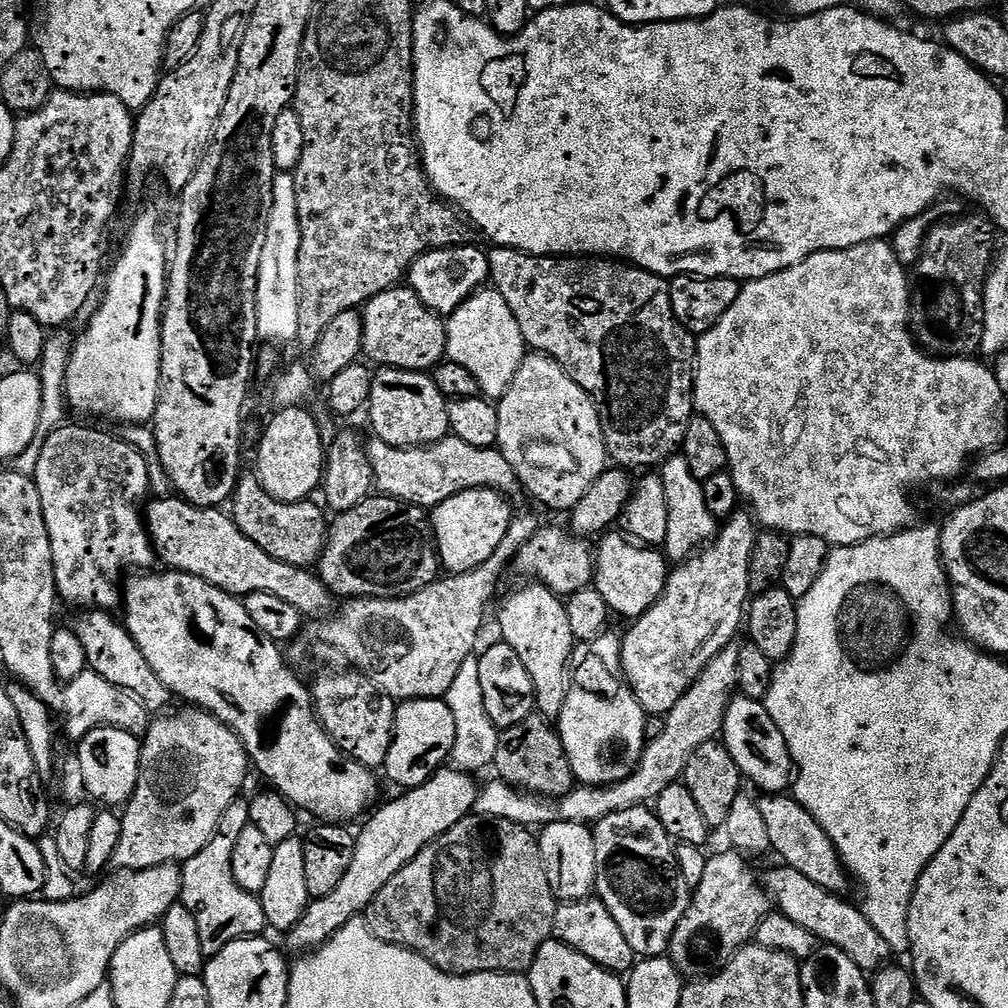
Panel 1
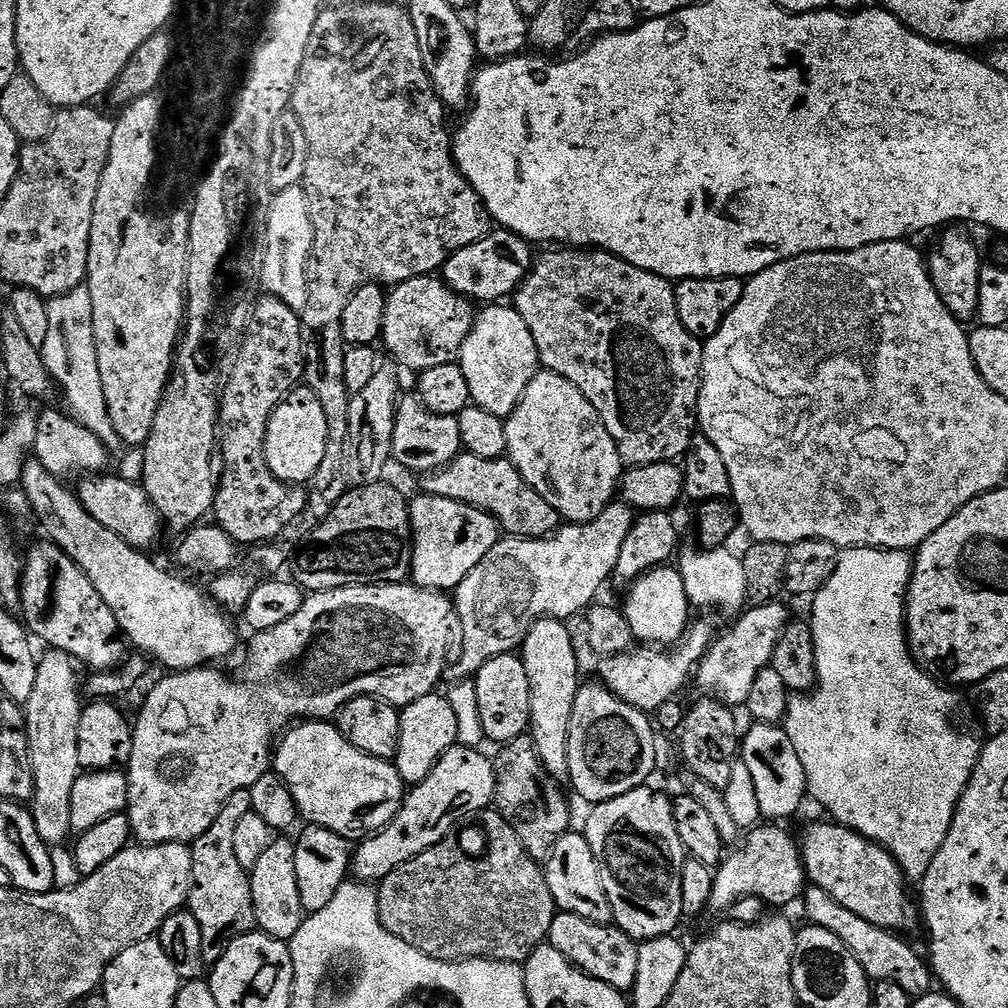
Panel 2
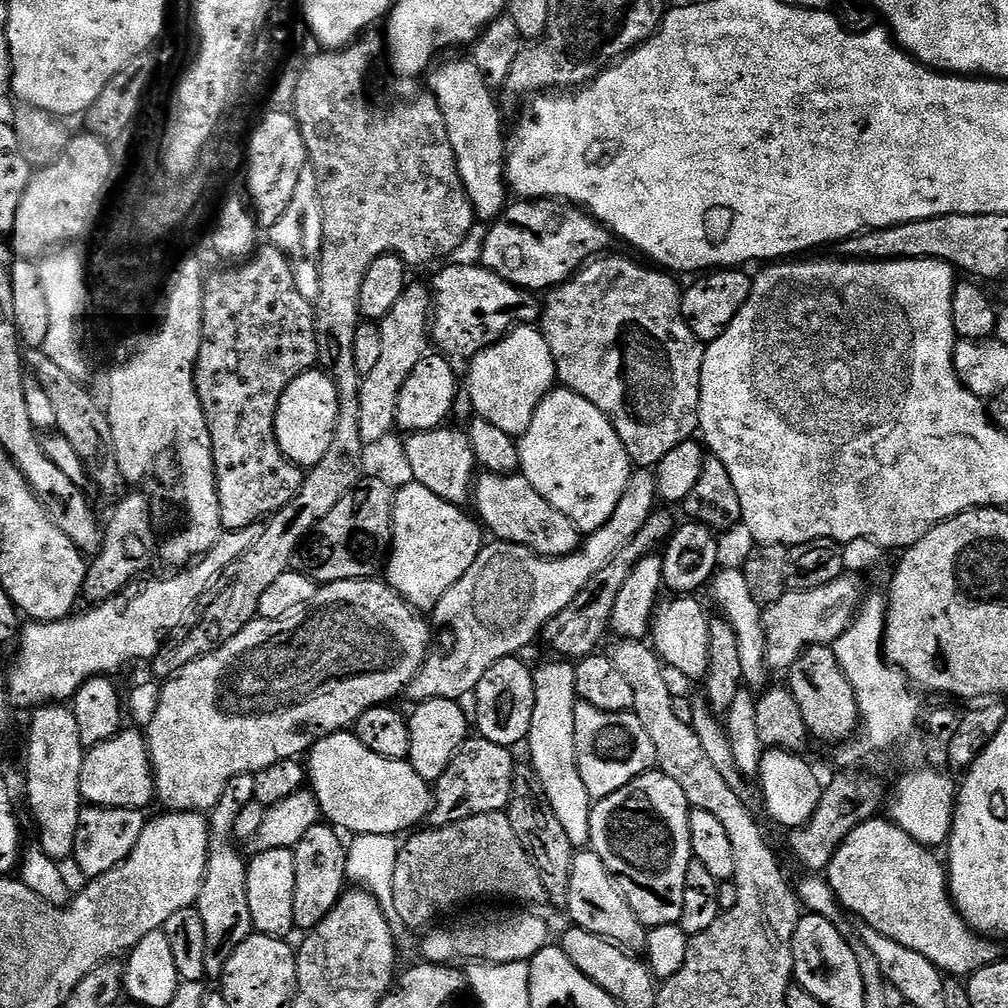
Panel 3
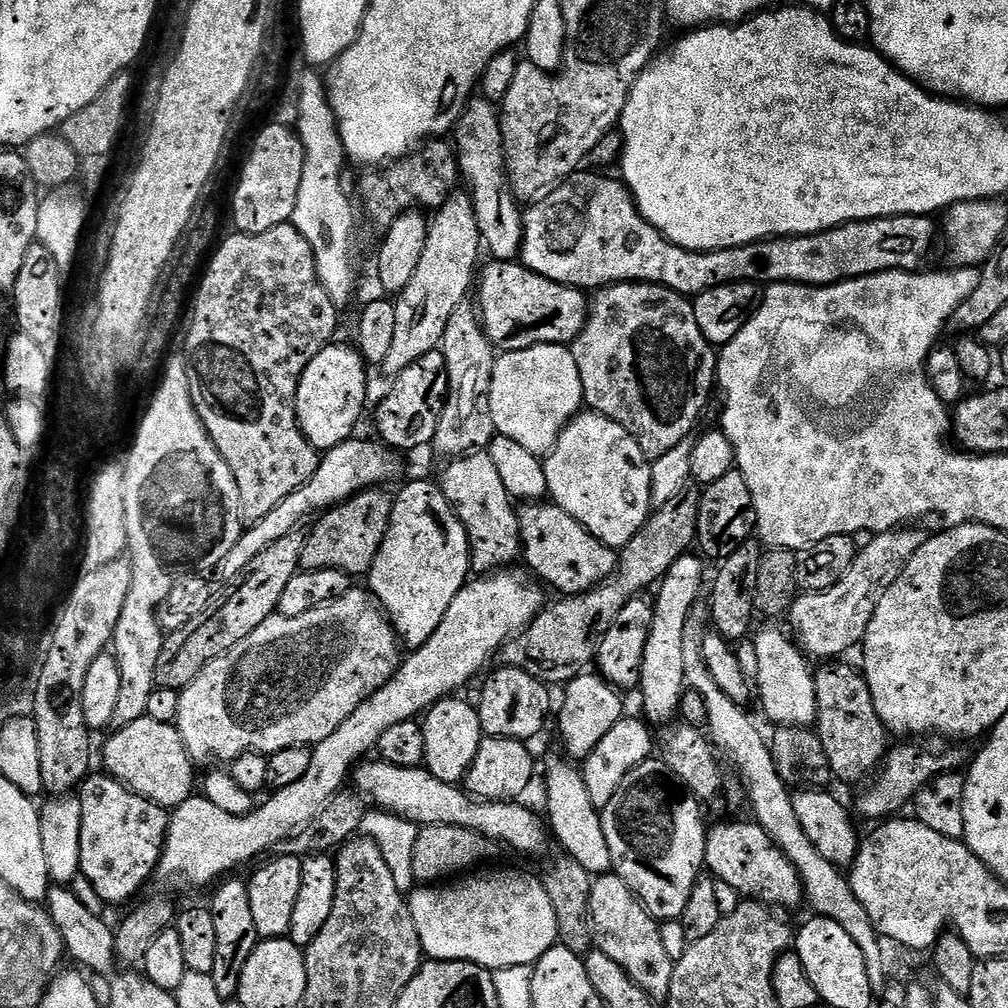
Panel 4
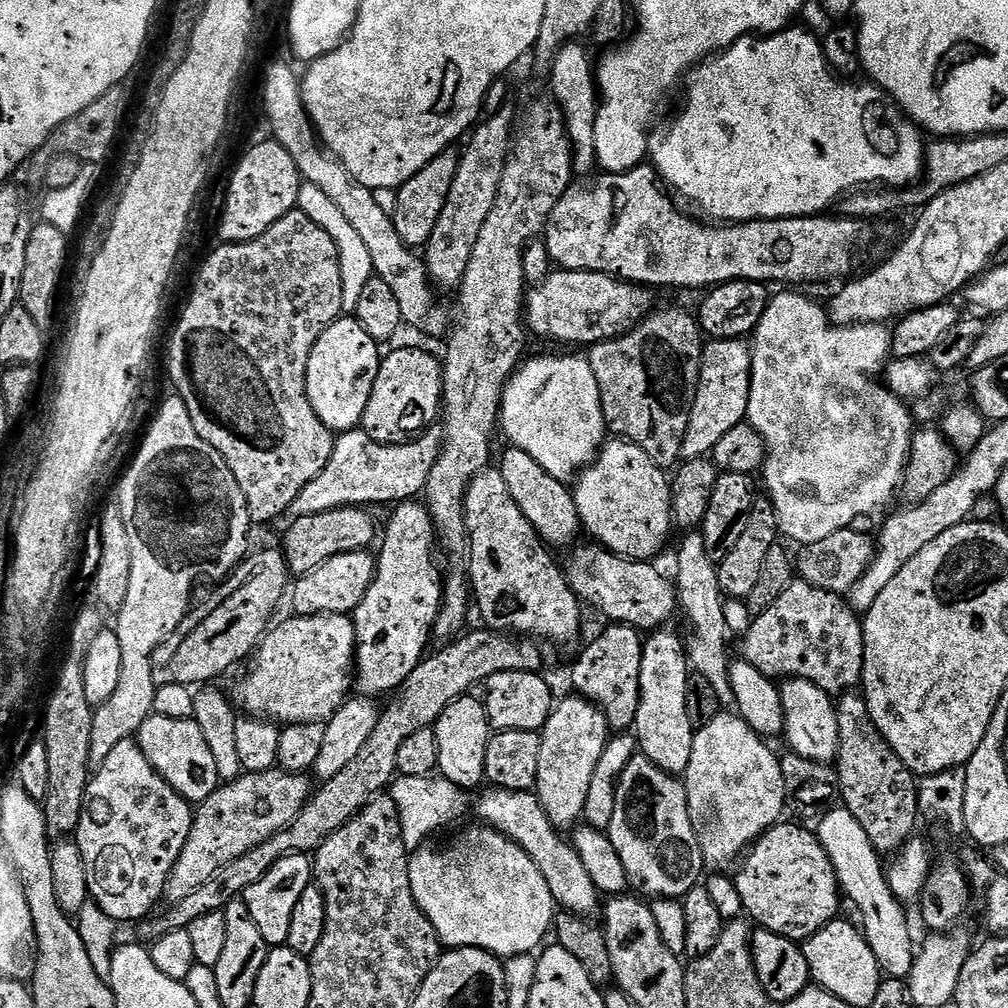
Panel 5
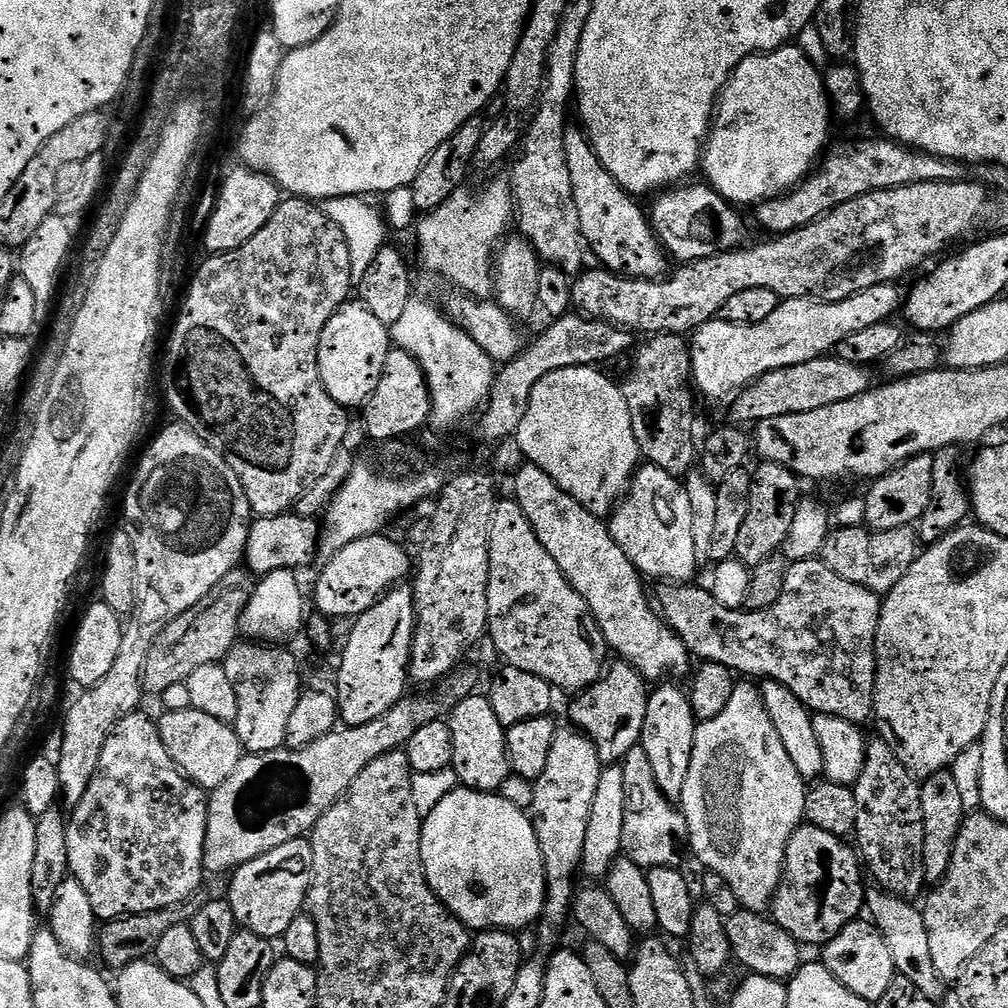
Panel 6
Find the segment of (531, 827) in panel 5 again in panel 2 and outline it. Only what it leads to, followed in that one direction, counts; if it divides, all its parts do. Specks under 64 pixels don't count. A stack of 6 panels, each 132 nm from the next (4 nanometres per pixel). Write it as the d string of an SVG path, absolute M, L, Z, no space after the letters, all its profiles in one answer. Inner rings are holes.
M300 722L285 732L288 733L284 741L281 744L279 741L274 748L274 771L286 782L286 786L290 786L290 794L294 794L301 817L305 821L308 819L309 825L334 830L334 834L343 836L349 842L359 842L382 831L398 814L406 795L406 785L393 761L374 758L358 750L358 746L347 740L332 722Z

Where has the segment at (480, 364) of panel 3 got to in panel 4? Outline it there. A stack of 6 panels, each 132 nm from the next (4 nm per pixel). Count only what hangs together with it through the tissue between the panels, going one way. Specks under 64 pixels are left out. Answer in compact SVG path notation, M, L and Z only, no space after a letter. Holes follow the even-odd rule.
M535 344L529 348L522 350L514 350L513 352L501 351L496 357L496 365L494 366L494 374L490 378L490 418L494 418L494 426L497 433L506 438L514 438L514 442L522 442L522 446L526 446L526 450L530 450L538 457L545 457L552 451L552 447L556 444L556 439L560 437L560 431L568 425L576 416L576 413L585 407L584 391L582 390L582 378L578 378L578 362L574 362L574 354L571 347L563 344Z

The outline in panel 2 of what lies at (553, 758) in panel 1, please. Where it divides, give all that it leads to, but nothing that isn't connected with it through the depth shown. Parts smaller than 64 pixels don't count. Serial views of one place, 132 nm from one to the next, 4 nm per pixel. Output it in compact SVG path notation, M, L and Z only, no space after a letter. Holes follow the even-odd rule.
M525 734L523 736L519 736L518 738L514 738L509 744L503 745L503 747L501 747L497 752L500 753L498 753L497 756L494 756L494 763L496 766L496 799L494 801L495 811L500 812L502 814L502 818L506 818L506 822L510 822L510 826L514 826L514 830L518 834L518 838L522 842L522 846L530 854L530 858L532 860L537 862L547 861L549 854L552 853L554 846L558 842L558 838L562 838L570 830L571 824L568 823L570 823L572 820L572 812L570 809L568 809L568 800L562 793L560 793L561 785L542 766L542 762L538 758L538 750L534 746L531 735Z

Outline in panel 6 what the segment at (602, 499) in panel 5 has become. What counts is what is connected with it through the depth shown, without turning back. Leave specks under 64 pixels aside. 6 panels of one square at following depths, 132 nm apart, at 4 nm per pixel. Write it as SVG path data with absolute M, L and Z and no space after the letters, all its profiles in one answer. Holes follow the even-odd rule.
M649 463L637 468L631 488L619 507L611 513L607 526L614 542L618 542L641 577L653 576L656 580L664 580L660 582L671 582L673 585L691 584L697 579L696 567L702 564L702 557L696 553L694 546L694 510L690 510L690 494L687 487L677 477L666 474L666 470Z

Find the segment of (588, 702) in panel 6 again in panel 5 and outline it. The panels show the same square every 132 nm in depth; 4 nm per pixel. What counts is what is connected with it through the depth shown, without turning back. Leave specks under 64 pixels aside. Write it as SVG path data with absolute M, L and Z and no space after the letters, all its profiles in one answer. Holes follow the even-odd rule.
M629 624L607 625L601 636L596 636L580 652L576 665L572 668L572 684L575 695L596 704L602 714L606 714L609 729L616 734L624 734L635 725L640 701L640 667L644 640L637 629Z

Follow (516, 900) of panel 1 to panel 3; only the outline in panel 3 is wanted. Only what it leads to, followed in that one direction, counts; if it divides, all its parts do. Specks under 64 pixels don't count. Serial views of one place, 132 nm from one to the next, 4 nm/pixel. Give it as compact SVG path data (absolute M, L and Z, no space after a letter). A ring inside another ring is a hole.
M507 811L474 814L441 828L428 826L413 831L405 840L394 866L391 911L408 928L431 929L443 912L479 896L501 896L517 900L520 906L536 906L532 904L545 899L540 872L518 842Z

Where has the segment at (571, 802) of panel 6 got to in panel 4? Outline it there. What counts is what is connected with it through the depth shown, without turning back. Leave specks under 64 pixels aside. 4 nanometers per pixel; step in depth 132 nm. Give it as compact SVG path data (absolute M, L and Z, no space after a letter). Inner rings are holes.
M581 674L563 685L564 701L559 701L560 717L556 728L560 731L560 740L564 743L563 755L573 762L583 762L591 754L594 746L606 736L610 726L625 719L624 700L619 691L608 684L599 674Z

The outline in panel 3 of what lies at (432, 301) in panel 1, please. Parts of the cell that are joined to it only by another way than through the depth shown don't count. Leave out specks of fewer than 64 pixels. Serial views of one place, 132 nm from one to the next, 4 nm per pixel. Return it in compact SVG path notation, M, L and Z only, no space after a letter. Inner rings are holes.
M521 199L516 203L520 204L509 203L491 221L492 229L484 236L484 249L479 256L485 268L506 278L506 282L540 294L570 279L593 258L609 251L608 229L583 208L549 199Z

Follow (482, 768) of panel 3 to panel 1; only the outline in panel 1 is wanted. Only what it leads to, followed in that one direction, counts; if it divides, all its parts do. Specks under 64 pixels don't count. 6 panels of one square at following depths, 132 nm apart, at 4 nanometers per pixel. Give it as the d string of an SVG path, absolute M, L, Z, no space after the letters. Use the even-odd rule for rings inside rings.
M445 766L422 786L401 791L400 797L389 804L381 803L363 821L364 829L356 836L354 862L350 862L350 870L346 870L342 882L338 882L332 893L315 897L306 914L302 914L300 921L287 932L286 940L296 954L321 948L335 932L342 930L342 926L367 913L378 890L382 890L398 870L406 867L425 846L446 834L446 830L473 815L478 784L472 780L475 779L469 773L461 772L455 766Z

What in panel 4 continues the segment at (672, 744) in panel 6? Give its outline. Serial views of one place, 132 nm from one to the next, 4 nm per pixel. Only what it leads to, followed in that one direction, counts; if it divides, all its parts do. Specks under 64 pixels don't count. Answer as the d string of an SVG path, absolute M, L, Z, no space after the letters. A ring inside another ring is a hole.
M685 554L680 556L670 570L660 580L655 589L656 596L652 600L652 621L650 622L650 638L646 638L646 654L642 654L642 670L638 695L644 703L643 719L649 725L668 726L677 719L680 710L680 699L684 694L684 663L682 659L682 642L686 634L686 626L694 611L700 587L705 587L705 561L699 555Z

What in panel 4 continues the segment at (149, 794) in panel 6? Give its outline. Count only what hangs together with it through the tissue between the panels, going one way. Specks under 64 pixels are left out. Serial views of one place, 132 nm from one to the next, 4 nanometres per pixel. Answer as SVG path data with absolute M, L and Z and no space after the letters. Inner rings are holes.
M107 774L89 775L78 789L82 806L82 838L80 839L80 874L90 880L105 905L124 904L148 878L157 871L160 856L164 853L167 837L169 809L155 804L137 792L131 792L122 781Z

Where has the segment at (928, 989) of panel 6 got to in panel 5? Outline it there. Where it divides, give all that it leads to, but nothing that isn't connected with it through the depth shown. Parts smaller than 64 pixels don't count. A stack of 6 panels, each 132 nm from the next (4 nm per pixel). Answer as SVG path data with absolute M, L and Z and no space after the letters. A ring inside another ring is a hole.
M833 806L819 817L818 835L826 854L830 858L836 877L840 880L840 887L843 895L848 896L856 903L856 912L860 915L858 919L859 927L862 929L866 942L870 942L870 950L874 950L874 958L878 958L880 971L888 978L907 978L912 972L912 963L916 961L914 944L912 948L912 932L908 929L908 916L904 913L905 905L896 897L894 890L890 890L888 885L888 873L886 864L881 853L876 851L874 842L870 842L870 837L866 835L866 830L862 830L862 825L850 810L843 806Z

